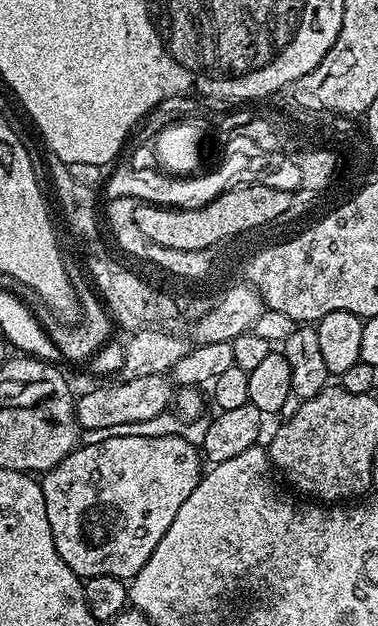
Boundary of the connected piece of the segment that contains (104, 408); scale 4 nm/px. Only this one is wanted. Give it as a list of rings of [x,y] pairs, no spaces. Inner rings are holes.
[[[147,375],[133,379],[108,381],[105,387],[92,387],[74,403],[74,418],[81,432],[94,429],[114,429],[114,425],[134,425],[165,414],[172,403],[174,384],[162,375]]]

